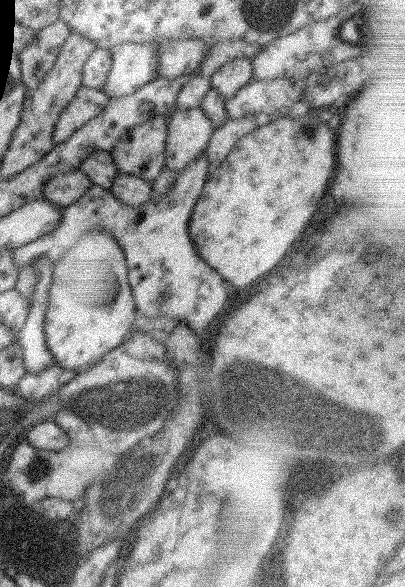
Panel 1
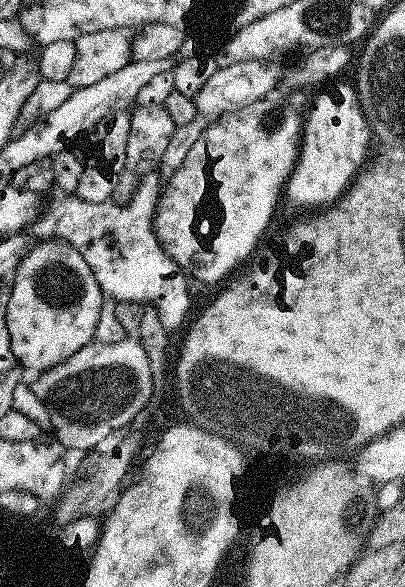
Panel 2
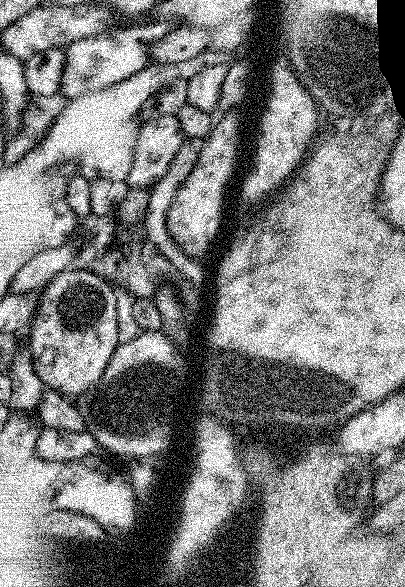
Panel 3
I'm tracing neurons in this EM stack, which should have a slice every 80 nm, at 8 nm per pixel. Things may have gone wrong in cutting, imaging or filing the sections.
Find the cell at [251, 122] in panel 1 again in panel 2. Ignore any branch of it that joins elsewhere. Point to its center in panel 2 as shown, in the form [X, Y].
[183, 140]

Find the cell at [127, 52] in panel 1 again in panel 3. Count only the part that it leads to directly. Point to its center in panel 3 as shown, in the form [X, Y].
[98, 62]

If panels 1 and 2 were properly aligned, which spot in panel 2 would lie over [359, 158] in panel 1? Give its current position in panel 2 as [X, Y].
[316, 149]

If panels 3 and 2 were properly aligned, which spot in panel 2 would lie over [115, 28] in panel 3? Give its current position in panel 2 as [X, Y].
[124, 17]

